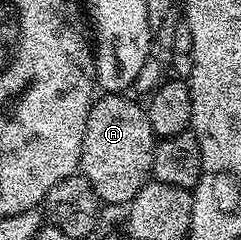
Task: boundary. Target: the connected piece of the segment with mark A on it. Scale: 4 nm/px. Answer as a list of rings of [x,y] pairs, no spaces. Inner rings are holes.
[[[101,94],[94,99],[89,108],[87,130],[83,134],[80,175],[93,187],[97,199],[102,205],[128,205],[139,194],[139,190],[149,183],[153,170],[153,151],[158,146],[158,137],[153,135],[148,111],[136,104],[136,99],[128,100],[125,94]]]

